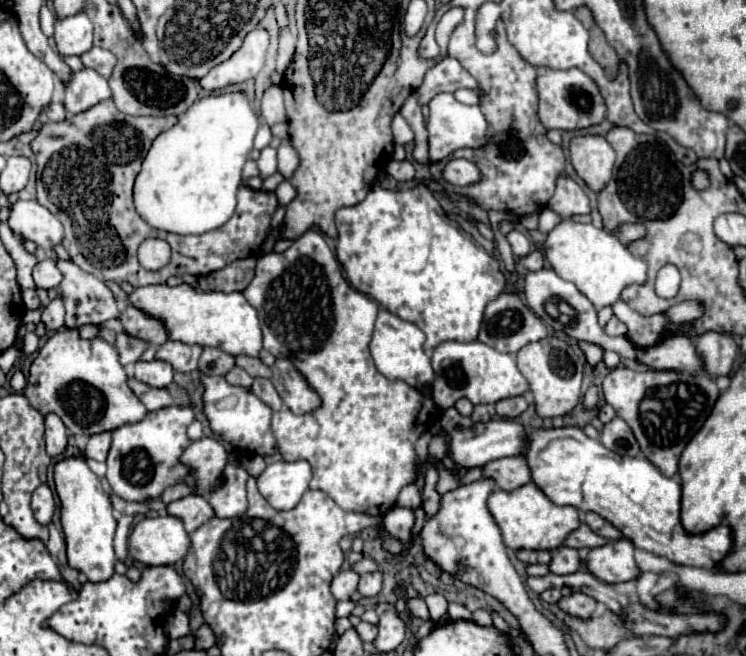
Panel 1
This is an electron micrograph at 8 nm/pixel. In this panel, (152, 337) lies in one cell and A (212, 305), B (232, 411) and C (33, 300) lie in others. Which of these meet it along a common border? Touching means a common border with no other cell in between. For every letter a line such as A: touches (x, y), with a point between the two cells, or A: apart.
A: touches (151, 317)
B: apart
C: apart

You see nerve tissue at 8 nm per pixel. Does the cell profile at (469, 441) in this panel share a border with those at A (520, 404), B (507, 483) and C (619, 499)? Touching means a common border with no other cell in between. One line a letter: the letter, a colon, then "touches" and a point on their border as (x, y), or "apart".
A: touches (503, 417)
B: touches (502, 457)
C: touches (525, 442)

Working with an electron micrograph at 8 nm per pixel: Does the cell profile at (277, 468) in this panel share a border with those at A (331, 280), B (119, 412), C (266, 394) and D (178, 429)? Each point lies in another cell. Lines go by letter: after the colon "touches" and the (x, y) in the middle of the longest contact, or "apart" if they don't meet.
A: touches (299, 461)
B: apart
C: apart
D: apart

